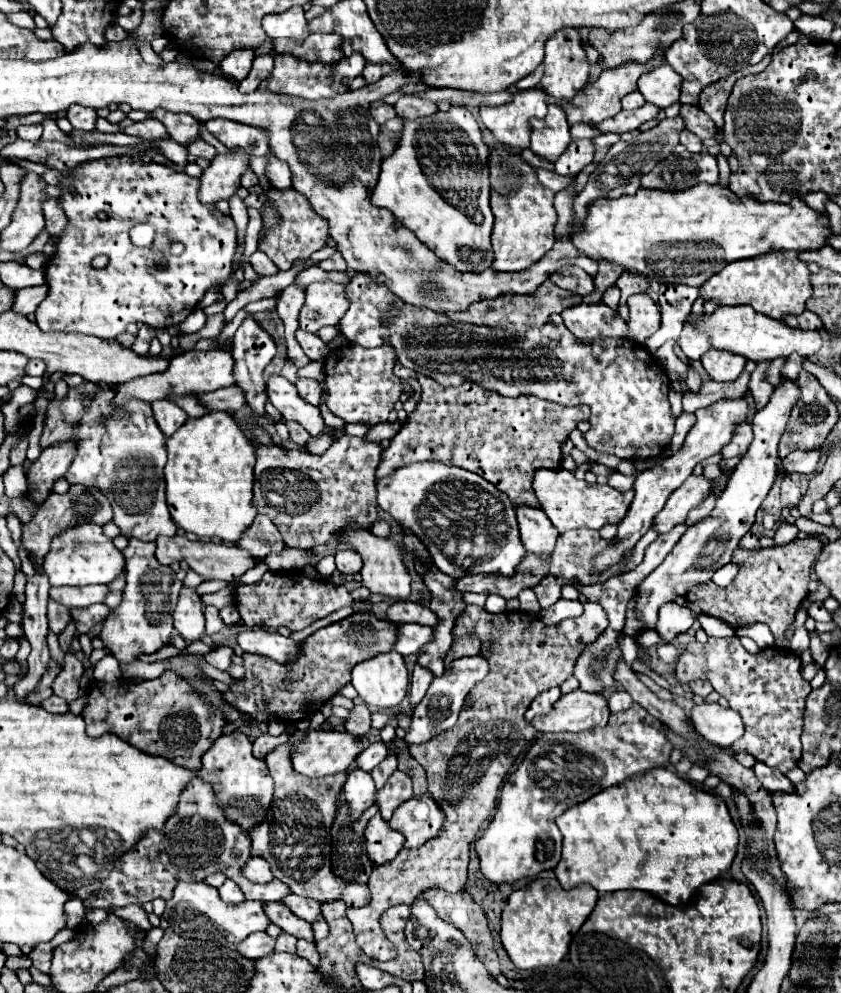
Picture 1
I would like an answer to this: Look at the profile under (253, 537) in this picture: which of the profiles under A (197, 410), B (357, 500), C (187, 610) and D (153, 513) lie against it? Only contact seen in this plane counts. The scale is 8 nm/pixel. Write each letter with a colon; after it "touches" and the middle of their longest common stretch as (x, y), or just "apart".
A: apart
B: touches (276, 526)
C: apart
D: apart

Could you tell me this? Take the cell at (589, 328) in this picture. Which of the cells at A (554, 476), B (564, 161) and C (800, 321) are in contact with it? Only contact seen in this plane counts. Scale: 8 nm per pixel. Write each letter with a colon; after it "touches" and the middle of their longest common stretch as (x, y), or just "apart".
A: apart
B: apart
C: apart

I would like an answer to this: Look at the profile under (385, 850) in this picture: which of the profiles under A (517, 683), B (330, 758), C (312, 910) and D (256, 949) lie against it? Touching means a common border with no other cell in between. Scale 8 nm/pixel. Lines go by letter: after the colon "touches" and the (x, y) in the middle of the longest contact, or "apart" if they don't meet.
A: touches (389, 861)
B: apart
C: apart
D: apart

